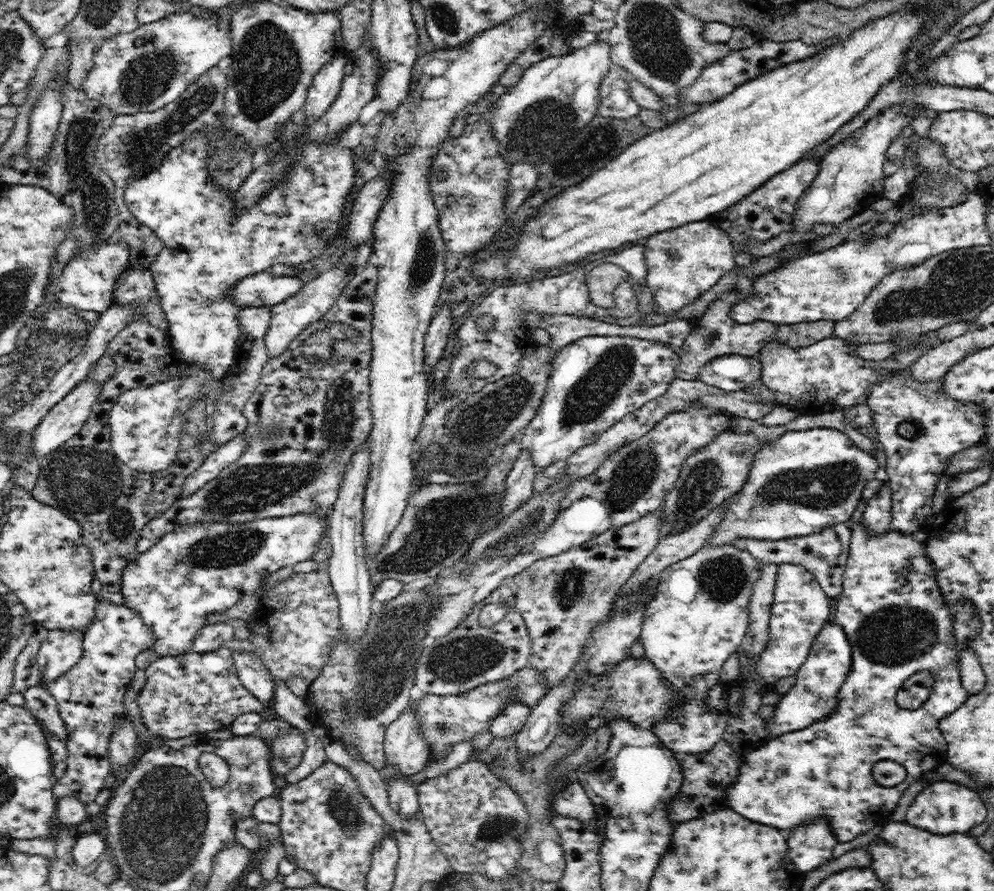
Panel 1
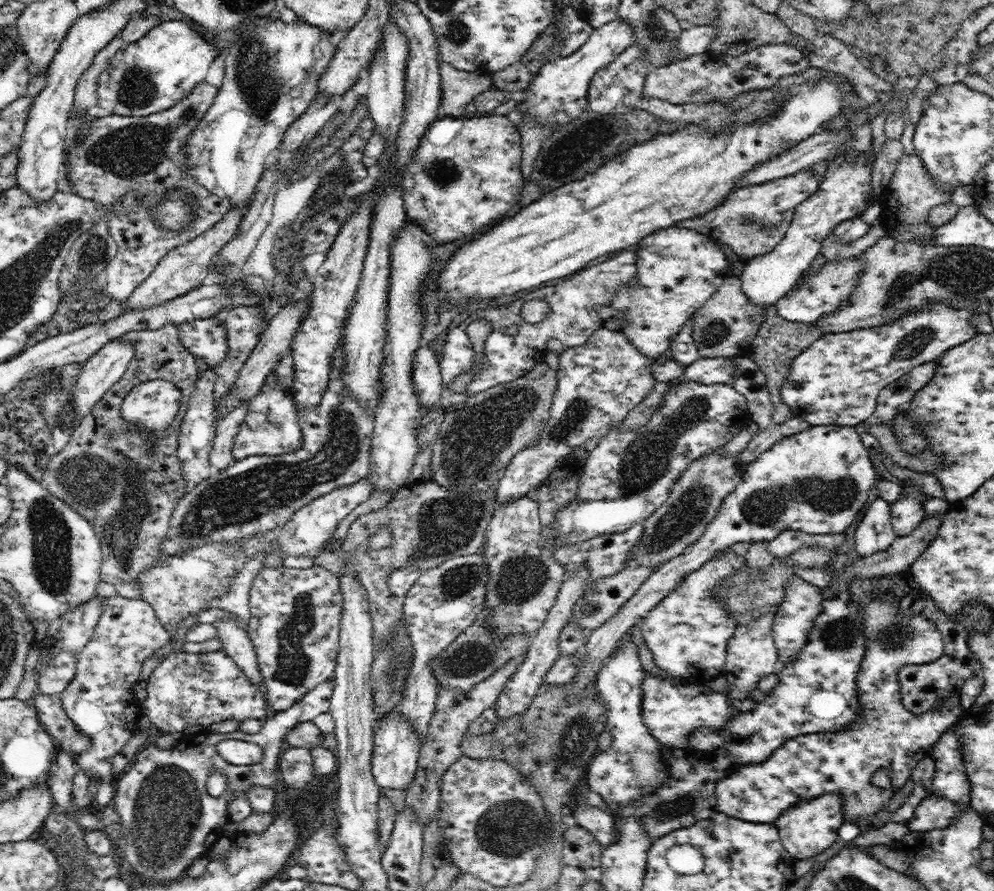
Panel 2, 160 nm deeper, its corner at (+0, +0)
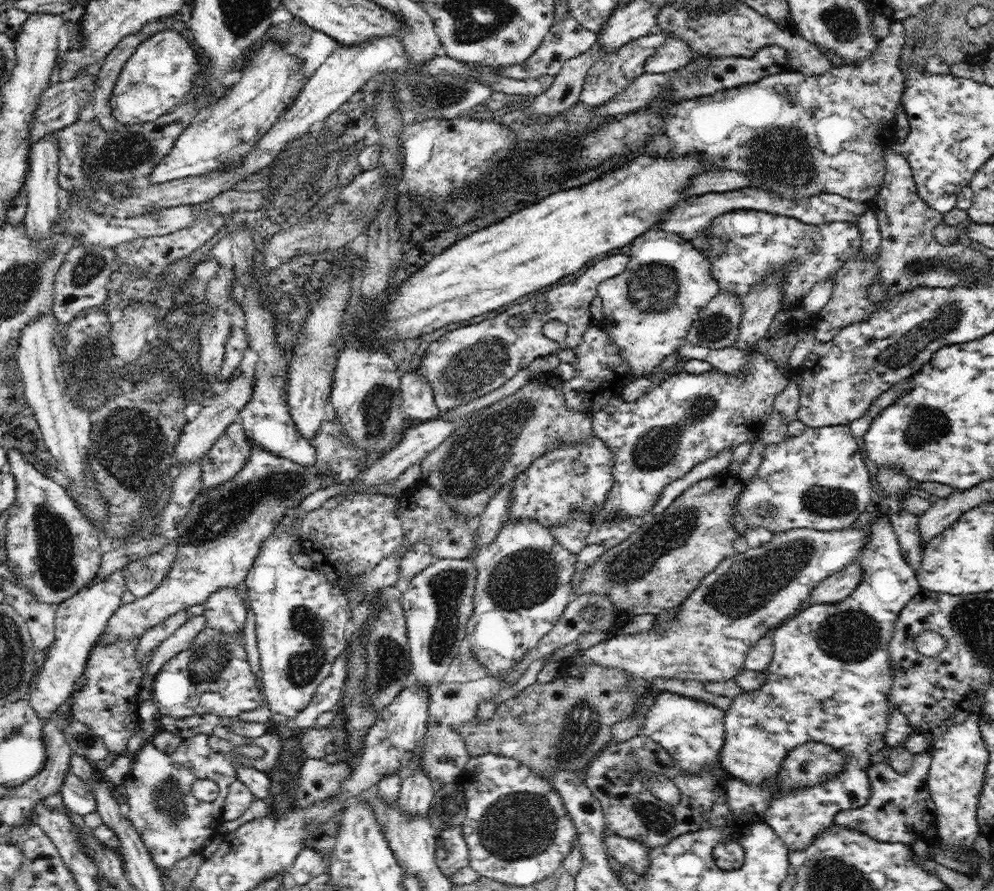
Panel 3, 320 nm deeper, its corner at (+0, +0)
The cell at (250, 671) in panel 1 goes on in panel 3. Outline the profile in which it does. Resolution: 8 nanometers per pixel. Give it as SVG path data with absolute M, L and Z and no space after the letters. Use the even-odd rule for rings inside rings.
M222 587L204 603L206 627L216 628L230 635L242 637L242 629L246 620L246 603L236 587Z

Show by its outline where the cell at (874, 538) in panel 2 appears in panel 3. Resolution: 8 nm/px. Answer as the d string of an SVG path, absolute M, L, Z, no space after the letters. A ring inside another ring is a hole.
M872 513L869 524L871 535L869 537L869 542L860 550L860 554L857 558L863 568L863 575L856 590L851 592L848 598L833 603L832 605L810 604L804 606L796 615L793 615L779 625L773 632L772 660L768 668L763 670L765 674L764 682L760 684L756 690L740 693L734 698L731 702L730 710L725 713L723 718L725 744L720 750L721 766L725 768L732 778L738 778L744 781L746 785L759 786L776 781L788 754L794 751L794 748L800 747L805 743L823 743L824 745L828 745L828 747L832 746L836 751L840 751L846 755L846 766L844 766L844 770L842 770L838 776L826 780L824 784L818 784L818 786L812 786L812 788L790 789L789 791L782 791L782 789L780 789L771 796L772 802L770 802L770 806L768 806L768 810L765 812L766 816L764 816L762 822L768 824L770 828L773 828L773 831L784 843L786 843L786 845L788 845L789 851L797 851L806 848L807 844L810 844L818 834L827 831L827 828L835 823L834 819L838 812L842 812L842 810L848 811L852 808L861 808L868 803L868 798L870 798L870 778L868 777L867 769L871 766L870 762L872 756L875 756L885 745L884 734L886 734L886 730L888 730L888 701L886 701L886 698L889 696L892 686L892 667L890 667L888 644L890 644L892 634L894 634L894 624L900 611L902 611L902 608L904 608L922 588L920 588L918 579L916 578L916 571L903 557L898 536L889 521L889 517Z

